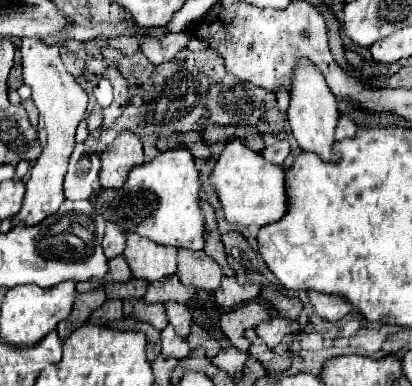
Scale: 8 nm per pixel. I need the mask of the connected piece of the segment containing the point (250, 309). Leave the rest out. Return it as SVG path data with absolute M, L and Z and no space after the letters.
M250 301L250 303L232 307L226 313L222 313L220 329L224 331L224 335L230 339L230 343L236 349L248 351L250 343L244 339L244 331L246 329L254 329L260 321L266 321L266 319L270 319L268 309Z

